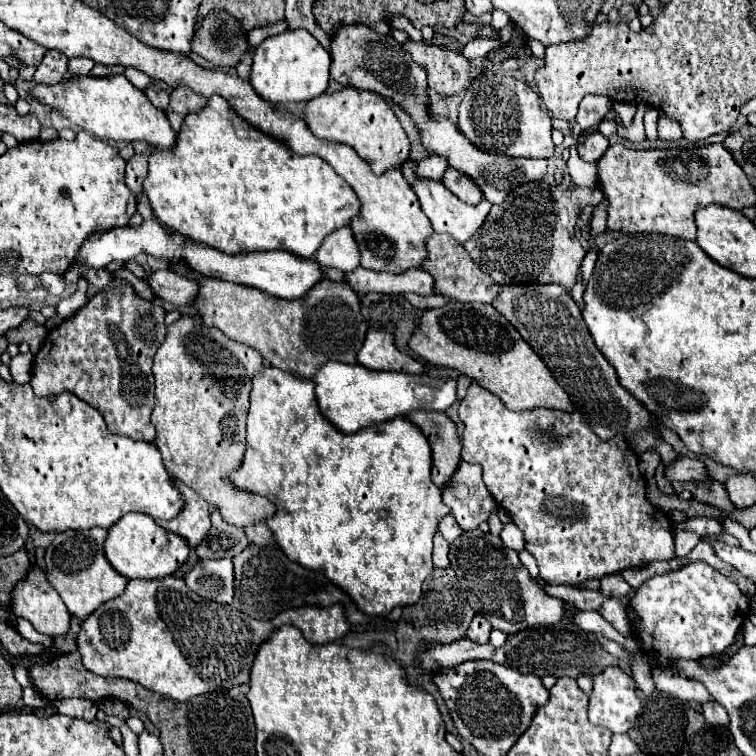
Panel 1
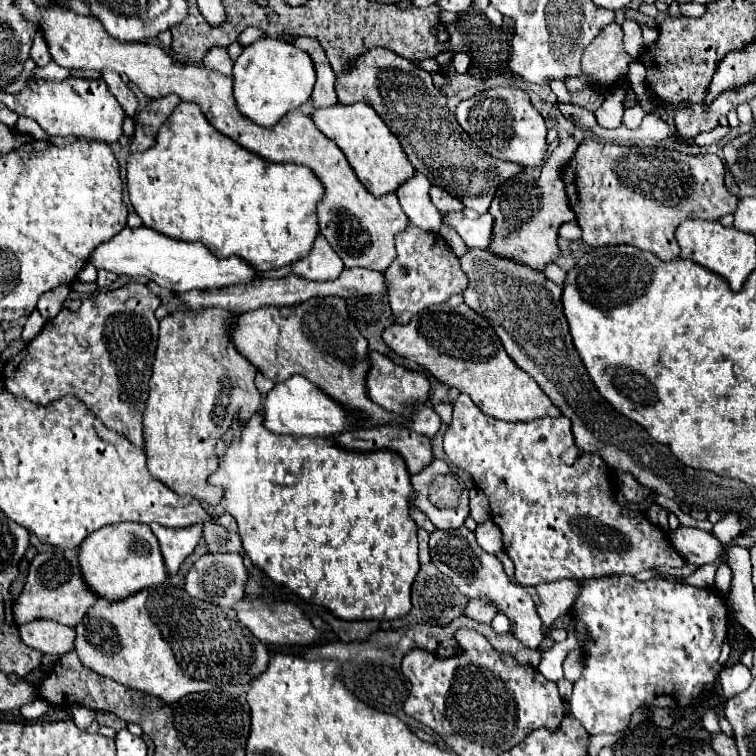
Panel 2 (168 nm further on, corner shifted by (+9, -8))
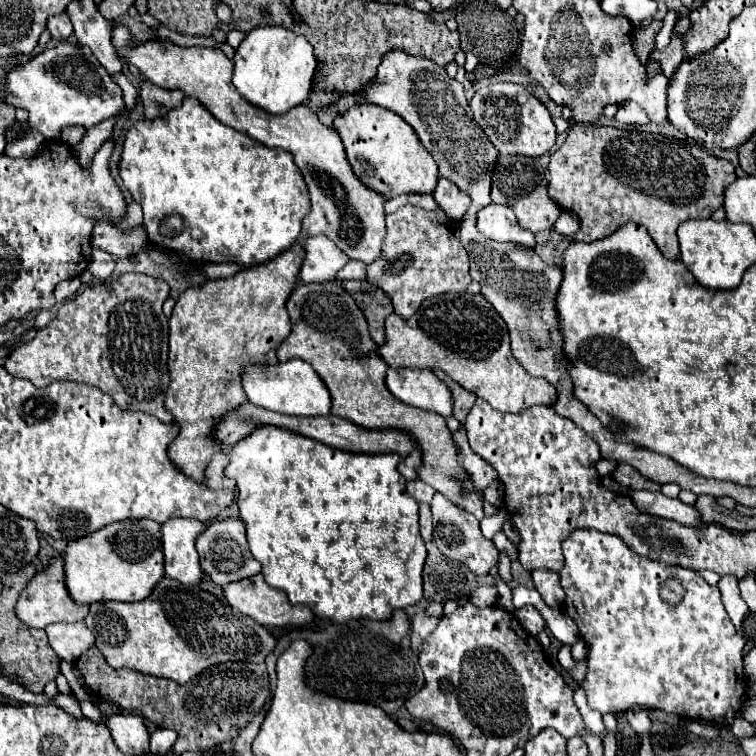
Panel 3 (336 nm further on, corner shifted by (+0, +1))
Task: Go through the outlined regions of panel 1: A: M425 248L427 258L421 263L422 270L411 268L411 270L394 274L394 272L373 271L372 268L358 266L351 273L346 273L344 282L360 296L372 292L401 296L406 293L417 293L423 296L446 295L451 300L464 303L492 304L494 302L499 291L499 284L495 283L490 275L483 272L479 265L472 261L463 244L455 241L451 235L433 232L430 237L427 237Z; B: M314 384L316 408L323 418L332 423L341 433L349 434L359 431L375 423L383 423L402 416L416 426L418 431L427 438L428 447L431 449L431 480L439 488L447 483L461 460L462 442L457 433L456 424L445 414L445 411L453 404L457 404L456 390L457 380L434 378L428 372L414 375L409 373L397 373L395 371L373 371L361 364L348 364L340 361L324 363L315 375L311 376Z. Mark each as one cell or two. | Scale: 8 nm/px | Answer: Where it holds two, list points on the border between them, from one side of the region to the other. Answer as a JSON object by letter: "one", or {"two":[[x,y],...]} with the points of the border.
{"A":{"two":[[421,270],[424,270],[432,279],[434,294]]},"B":{"two":[[444,413],[417,409],[410,410],[402,416]]}}

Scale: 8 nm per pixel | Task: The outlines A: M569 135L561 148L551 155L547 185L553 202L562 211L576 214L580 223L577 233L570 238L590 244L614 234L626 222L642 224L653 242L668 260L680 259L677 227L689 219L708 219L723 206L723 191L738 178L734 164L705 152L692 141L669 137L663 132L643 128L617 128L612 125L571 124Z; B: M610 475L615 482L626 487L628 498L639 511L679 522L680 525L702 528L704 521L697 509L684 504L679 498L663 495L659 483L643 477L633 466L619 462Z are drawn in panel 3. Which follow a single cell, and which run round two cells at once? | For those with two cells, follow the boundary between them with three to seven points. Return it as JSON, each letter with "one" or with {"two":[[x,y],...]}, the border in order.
{"A":"one","B":{"two":[[627,490],[629,488],[637,488],[659,491]]}}

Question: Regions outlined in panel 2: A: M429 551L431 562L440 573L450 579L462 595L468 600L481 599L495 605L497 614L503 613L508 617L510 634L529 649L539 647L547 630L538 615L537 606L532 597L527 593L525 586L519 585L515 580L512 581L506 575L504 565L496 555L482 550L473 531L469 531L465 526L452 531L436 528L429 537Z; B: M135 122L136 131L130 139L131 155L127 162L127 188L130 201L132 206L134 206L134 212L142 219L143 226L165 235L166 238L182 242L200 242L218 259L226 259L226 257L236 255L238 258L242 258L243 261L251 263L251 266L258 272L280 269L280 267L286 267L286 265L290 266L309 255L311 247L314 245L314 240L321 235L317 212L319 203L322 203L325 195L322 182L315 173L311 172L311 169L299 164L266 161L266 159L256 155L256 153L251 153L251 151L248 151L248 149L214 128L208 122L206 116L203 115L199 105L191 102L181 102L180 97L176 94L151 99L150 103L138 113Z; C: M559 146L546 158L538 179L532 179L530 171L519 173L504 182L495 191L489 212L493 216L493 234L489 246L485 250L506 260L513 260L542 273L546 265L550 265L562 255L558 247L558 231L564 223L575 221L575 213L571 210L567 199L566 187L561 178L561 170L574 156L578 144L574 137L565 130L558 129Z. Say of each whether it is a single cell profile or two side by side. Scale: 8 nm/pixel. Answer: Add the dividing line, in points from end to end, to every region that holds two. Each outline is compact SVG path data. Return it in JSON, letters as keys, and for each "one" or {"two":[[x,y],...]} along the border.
{"A":"one","B":{"two":[[181,102],[159,127],[154,144],[145,150],[130,153]]},"C":"one"}

